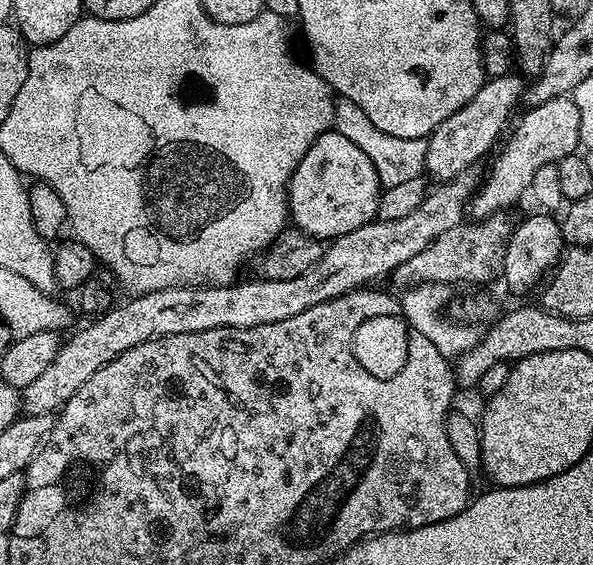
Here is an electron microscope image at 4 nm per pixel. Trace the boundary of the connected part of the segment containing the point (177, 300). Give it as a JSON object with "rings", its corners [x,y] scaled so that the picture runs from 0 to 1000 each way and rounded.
{"rings":[[[791,299],[771,317],[744,322],[737,329],[742,333],[723,336],[712,363],[705,363],[705,370],[686,384],[671,384],[671,391],[636,386],[555,428],[543,457],[530,462],[516,483],[489,490],[489,497],[430,490],[420,501],[400,497],[381,508],[282,508],[221,524],[214,531],[218,536],[197,535],[174,558],[148,568],[137,586],[125,588],[116,600],[110,598],[88,644],[59,674],[37,687],[39,733],[86,735],[99,729],[108,713],[118,710],[118,703],[125,703],[125,696],[132,696],[132,688],[138,688],[138,681],[165,660],[165,653],[172,653],[172,646],[192,639],[192,632],[212,625],[212,618],[226,618],[226,611],[234,607],[300,589],[482,568],[482,561],[496,561],[509,554],[509,547],[619,510],[646,487],[648,492],[659,488],[671,469],[712,448],[712,441],[718,441],[725,427],[745,419],[752,405],[766,405],[784,393],[786,368],[806,331],[803,306]]]}

